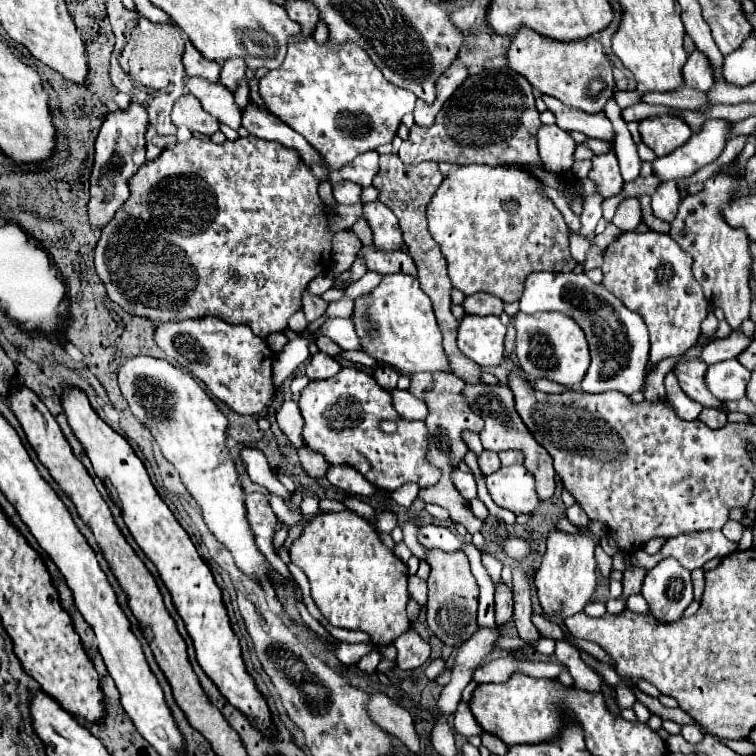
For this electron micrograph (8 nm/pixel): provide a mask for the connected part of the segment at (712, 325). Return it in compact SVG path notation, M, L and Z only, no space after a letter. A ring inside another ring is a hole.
M708 313L708 317L702 321L702 337L712 341L716 331L718 331L718 319L716 319L714 313Z

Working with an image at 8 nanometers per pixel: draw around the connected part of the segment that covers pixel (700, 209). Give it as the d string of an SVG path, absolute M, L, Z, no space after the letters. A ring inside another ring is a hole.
M718 175L716 179L708 179L700 193L690 195L680 203L678 215L672 221L670 237L692 255L694 265L692 273L700 287L704 289L706 299L720 307L726 315L726 321L732 329L740 329L740 323L750 313L750 253L748 253L748 235L744 229L734 229L722 219L722 207L734 197L738 185L734 179Z

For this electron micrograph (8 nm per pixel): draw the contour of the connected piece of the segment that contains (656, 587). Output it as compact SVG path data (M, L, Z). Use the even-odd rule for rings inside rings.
M674 557L662 559L650 569L642 583L642 595L648 601L652 615L662 621L678 621L682 611L692 603L692 579Z

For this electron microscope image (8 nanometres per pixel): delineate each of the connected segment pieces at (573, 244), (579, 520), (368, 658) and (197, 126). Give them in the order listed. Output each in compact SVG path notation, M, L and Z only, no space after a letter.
M574 233L574 235L570 235L570 251L572 251L572 257L578 261L578 263L584 263L584 259L586 259L586 255L588 255L588 251L590 251L590 241L588 239L584 239L584 237L580 237L578 233Z
M572 505L572 507L568 507L566 517L568 517L570 523L574 523L576 527L588 527L588 523L590 523L588 515L584 513L584 509L580 509L580 505Z
M377 649L369 653L368 655L364 655L360 661L358 661L358 667L362 669L362 671L368 671L368 673L372 673L372 671L376 671L376 667L378 667L378 663L380 663L380 653Z
M182 95L172 109L172 123L178 125L186 125L190 131L198 131L202 135L214 135L220 127L220 123L204 113L200 101L196 101L196 97L192 95Z

